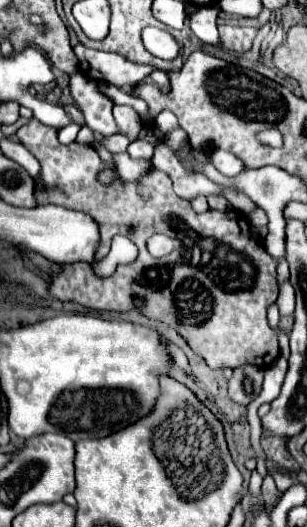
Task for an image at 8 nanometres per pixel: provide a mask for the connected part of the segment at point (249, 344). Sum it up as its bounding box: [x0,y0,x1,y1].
[16,118,280,368]

